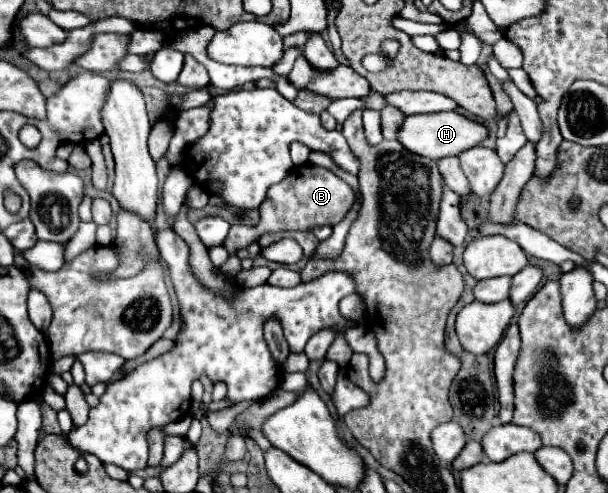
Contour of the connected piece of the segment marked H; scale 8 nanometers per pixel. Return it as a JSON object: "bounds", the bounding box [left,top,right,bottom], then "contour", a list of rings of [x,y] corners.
{"bounds":[398,113,488,161],"contour":[[[428,113],[428,115],[410,115],[404,119],[402,127],[398,129],[398,141],[416,155],[428,157],[438,161],[440,157],[448,157],[448,155],[458,155],[464,149],[470,149],[474,145],[480,145],[482,139],[486,139],[488,131],[484,125],[474,123],[466,117],[462,117],[460,113]]]}

